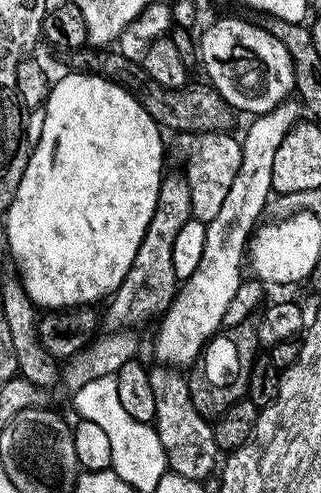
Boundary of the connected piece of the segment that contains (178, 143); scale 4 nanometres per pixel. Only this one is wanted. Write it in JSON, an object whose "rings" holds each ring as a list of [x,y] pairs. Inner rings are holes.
{"rings":[[[181,132],[174,137],[175,152],[183,163],[181,174],[189,186],[191,215],[205,225],[217,218],[243,161],[242,143],[233,137],[231,132]]]}

